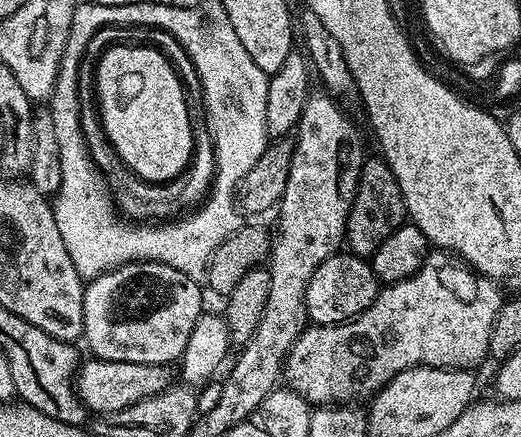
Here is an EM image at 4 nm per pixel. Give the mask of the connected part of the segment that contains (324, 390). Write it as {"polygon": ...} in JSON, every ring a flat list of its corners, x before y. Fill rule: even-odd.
{"polygon":[[439,248,433,249,428,257,425,258,424,263,418,268,416,274,401,282,385,285,377,293,376,299,370,304,370,308,363,310,357,318,352,318,349,322,342,322,338,326,312,324,305,328,298,336,298,340,294,340,287,358,284,359,283,381,286,383,287,389,298,392,310,404,352,404,360,400,356,398,366,397,365,399,367,399,369,396,375,395,376,391,381,390,387,382,394,380,394,376,398,376,398,372,402,372,406,368,414,368,415,366,441,366,444,370,476,368,476,365,483,358,487,359,489,357,490,328,494,328,494,316,498,312,502,301,500,293,502,293,502,290,497,283,493,282,491,278,484,277,483,274,474,272,463,258,457,258,455,254,445,252]]}

